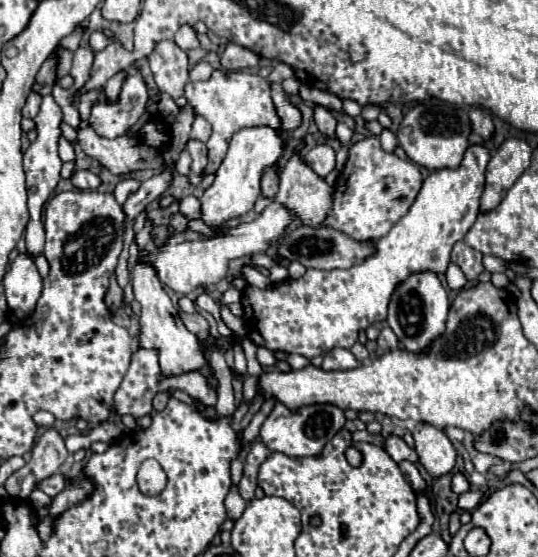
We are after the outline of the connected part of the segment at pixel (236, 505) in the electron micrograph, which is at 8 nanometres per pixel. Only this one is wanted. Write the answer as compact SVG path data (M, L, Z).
M231 485L231 489L229 489L229 495L227 495L227 499L225 499L227 517L229 517L229 519L233 519L233 521L237 521L237 519L241 517L241 513L243 513L245 505L247 505L247 501L245 501L245 499L239 495L239 489L237 489L237 485Z

